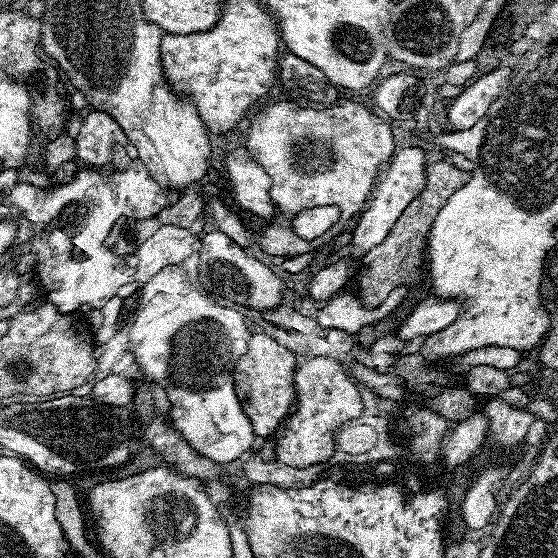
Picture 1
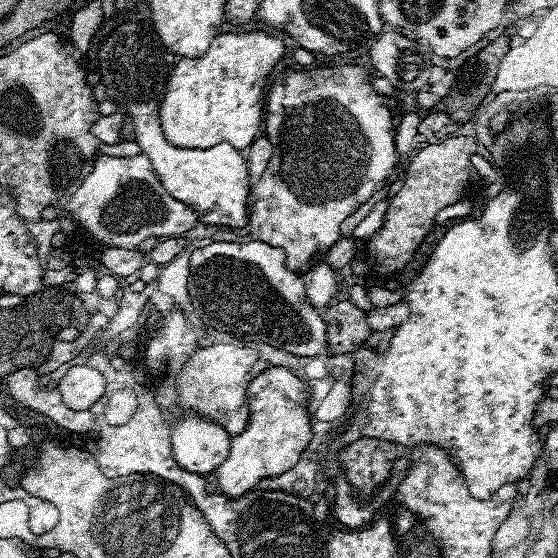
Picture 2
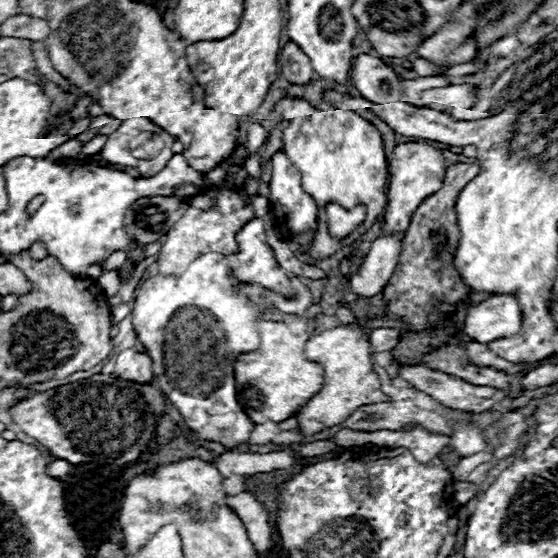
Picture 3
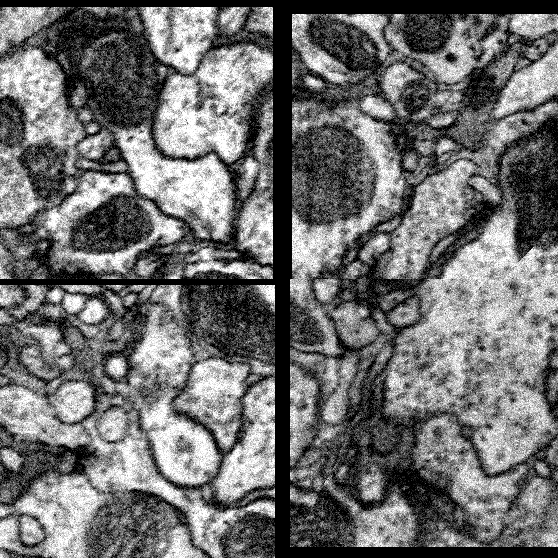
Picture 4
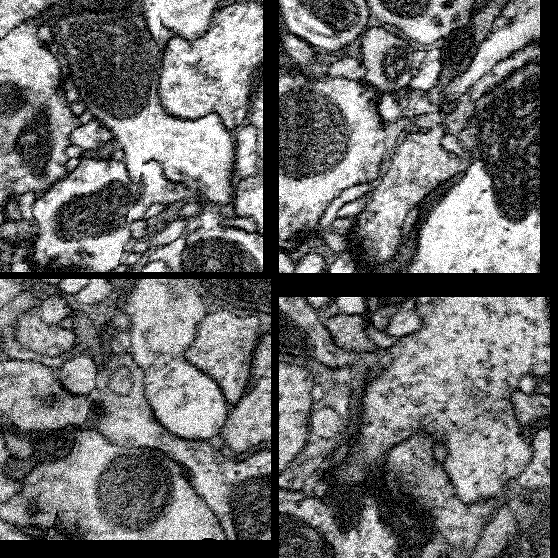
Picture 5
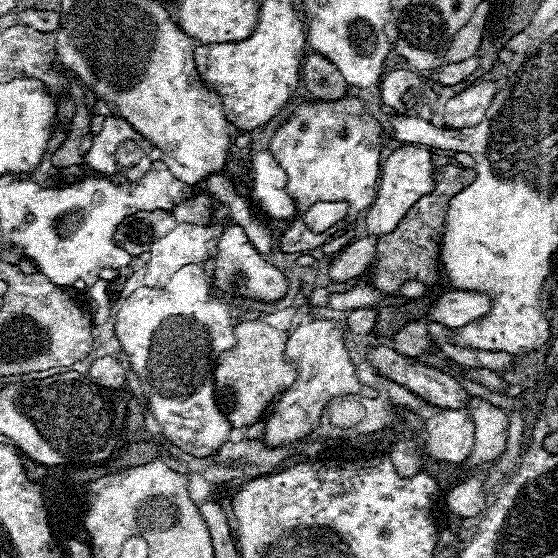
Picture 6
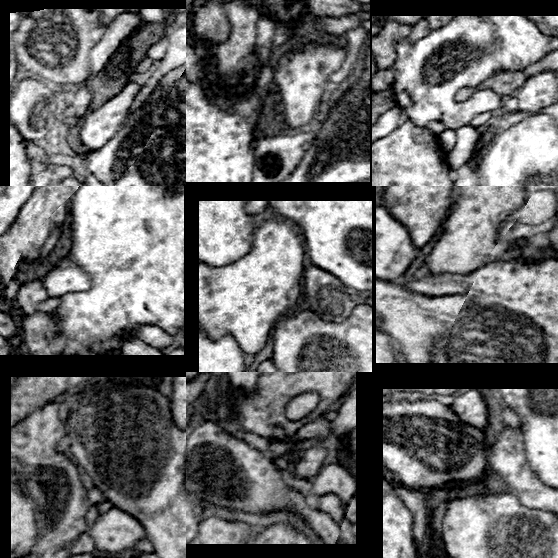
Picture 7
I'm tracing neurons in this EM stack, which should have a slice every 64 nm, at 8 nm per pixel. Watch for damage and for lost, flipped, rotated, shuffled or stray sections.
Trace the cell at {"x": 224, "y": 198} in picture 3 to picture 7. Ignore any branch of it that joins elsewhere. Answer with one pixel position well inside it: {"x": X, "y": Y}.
{"x": 541, "y": 91}

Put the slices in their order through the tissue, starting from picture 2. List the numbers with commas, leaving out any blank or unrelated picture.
2, 4, 5, 7, 1, 6, 3

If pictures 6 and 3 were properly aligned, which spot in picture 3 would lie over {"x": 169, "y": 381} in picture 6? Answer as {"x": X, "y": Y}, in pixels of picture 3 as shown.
{"x": 187, "y": 376}

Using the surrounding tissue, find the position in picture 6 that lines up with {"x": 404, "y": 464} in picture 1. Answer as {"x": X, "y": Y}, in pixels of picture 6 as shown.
{"x": 391, "y": 446}

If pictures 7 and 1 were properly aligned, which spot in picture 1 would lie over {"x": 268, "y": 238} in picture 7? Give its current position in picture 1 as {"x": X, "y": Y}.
{"x": 232, "y": 17}

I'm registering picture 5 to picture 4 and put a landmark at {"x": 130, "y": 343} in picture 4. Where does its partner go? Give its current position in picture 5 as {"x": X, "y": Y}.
{"x": 135, "y": 298}

